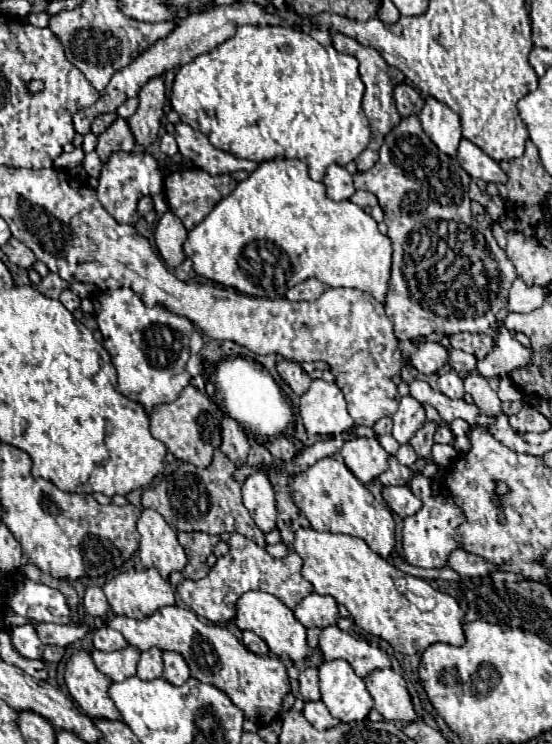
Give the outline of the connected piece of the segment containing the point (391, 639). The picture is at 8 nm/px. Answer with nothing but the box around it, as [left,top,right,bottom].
[293,528,465,654]

